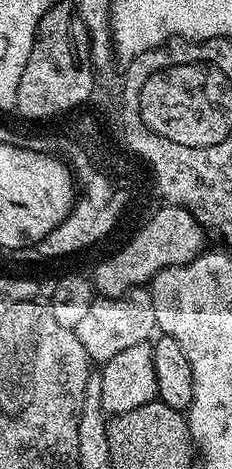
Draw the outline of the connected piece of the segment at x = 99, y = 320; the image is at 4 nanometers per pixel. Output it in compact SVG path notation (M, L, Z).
M147 286L131 287L124 295L93 298L90 309L74 330L89 360L97 365L108 363L110 357L118 357L118 353L130 349L130 345L149 342L157 330L151 290Z

